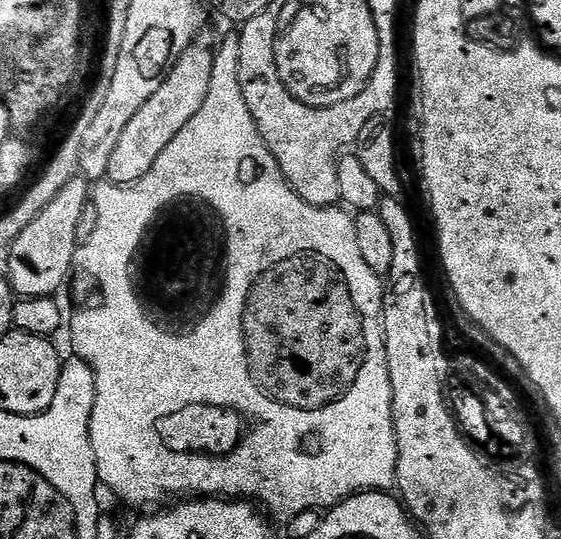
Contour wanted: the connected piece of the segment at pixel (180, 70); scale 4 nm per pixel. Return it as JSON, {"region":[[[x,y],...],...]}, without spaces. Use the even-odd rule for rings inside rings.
{"region":[[[191,43],[178,56],[162,80],[160,91],[156,91],[156,95],[152,95],[152,99],[148,99],[148,103],[144,103],[136,115],[132,115],[128,127],[124,127],[120,135],[120,144],[116,146],[116,152],[108,163],[105,180],[114,185],[131,185],[144,179],[144,175],[152,171],[152,163],[160,159],[160,151],[164,151],[164,147],[168,147],[168,143],[172,143],[172,139],[184,131],[188,119],[192,119],[192,115],[204,107],[204,99],[208,99],[208,83],[212,83],[214,53],[198,44]]]}

